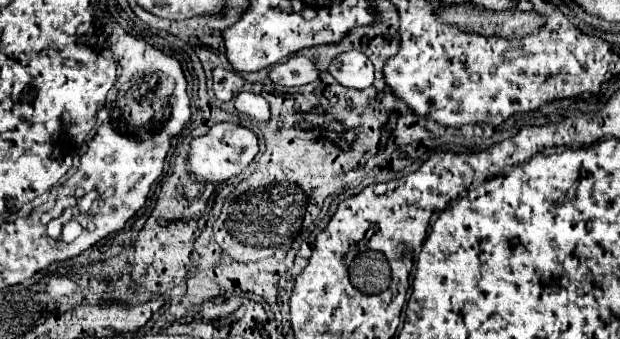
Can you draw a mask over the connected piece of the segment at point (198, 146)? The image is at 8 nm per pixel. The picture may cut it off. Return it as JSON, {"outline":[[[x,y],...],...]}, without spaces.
{"outline":[[[220,122],[220,124],[214,124],[204,136],[198,136],[190,142],[186,168],[188,168],[190,178],[196,182],[220,184],[242,174],[242,170],[254,160],[256,154],[258,154],[258,138],[252,130],[232,124],[232,122]]]}

